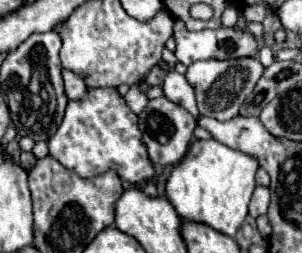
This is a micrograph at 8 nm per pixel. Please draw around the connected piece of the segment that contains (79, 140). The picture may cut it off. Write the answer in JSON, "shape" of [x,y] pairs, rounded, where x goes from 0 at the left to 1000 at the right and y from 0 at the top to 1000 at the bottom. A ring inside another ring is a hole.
{"shape":[[[288,348],[281,387],[228,395],[215,466],[189,506],[182,538],[162,553],[162,609],[215,664],[262,688],[268,704],[315,704],[348,688],[354,672],[381,672],[407,711],[434,719],[440,735],[480,735],[493,711],[507,711],[513,656],[493,632],[487,577],[474,561],[474,530],[454,482],[460,482],[460,458],[421,419],[414,387],[387,364],[387,348]]]}

